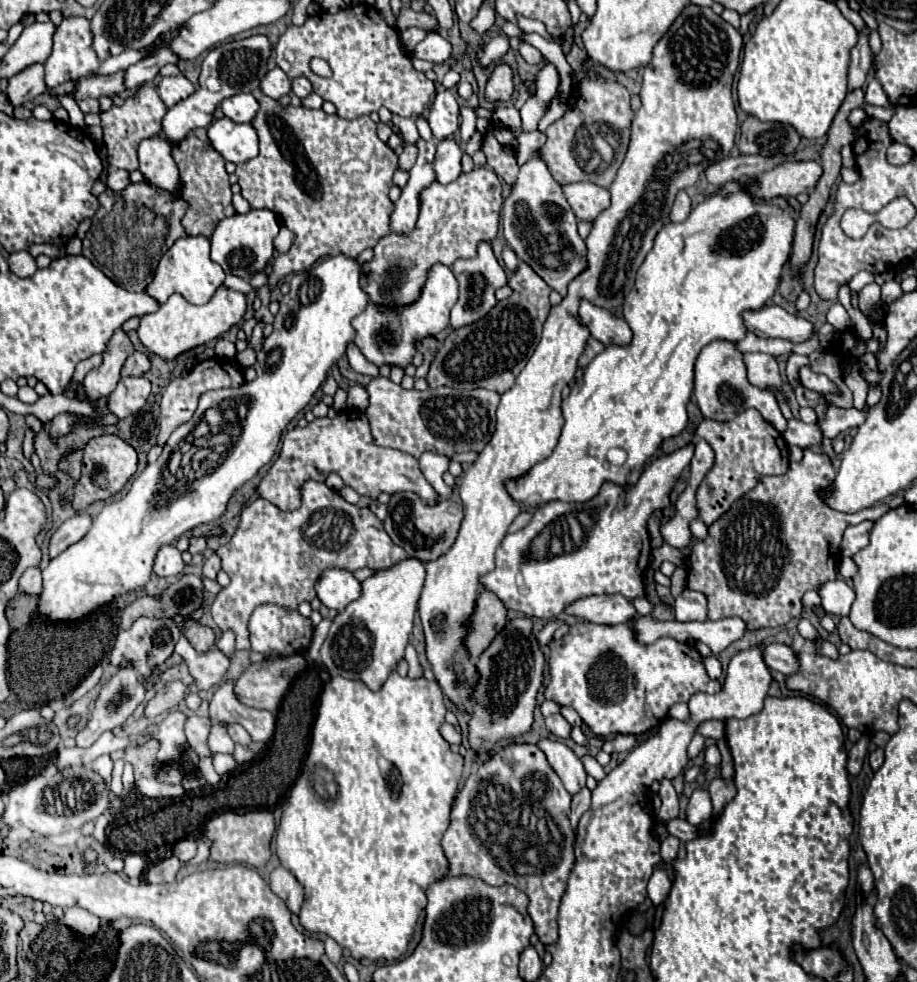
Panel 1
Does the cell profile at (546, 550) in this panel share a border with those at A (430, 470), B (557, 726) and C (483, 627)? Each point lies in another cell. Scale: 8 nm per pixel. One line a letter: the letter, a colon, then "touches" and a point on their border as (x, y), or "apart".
A: apart
B: apart
C: touches (497, 597)

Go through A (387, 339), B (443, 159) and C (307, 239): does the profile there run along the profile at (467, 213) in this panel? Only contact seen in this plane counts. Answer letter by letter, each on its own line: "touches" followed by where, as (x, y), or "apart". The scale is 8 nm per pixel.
A: touches (419, 290)
B: touches (449, 182)
C: touches (380, 239)

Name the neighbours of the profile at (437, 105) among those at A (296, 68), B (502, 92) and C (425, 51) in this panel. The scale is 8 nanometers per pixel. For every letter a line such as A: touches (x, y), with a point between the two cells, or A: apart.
A: touches (430, 102)
B: apart
C: apart

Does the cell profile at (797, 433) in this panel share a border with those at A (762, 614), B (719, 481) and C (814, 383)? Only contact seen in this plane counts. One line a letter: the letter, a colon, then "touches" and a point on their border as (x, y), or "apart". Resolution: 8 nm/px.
A: touches (810, 446)
B: touches (784, 439)
C: apart

